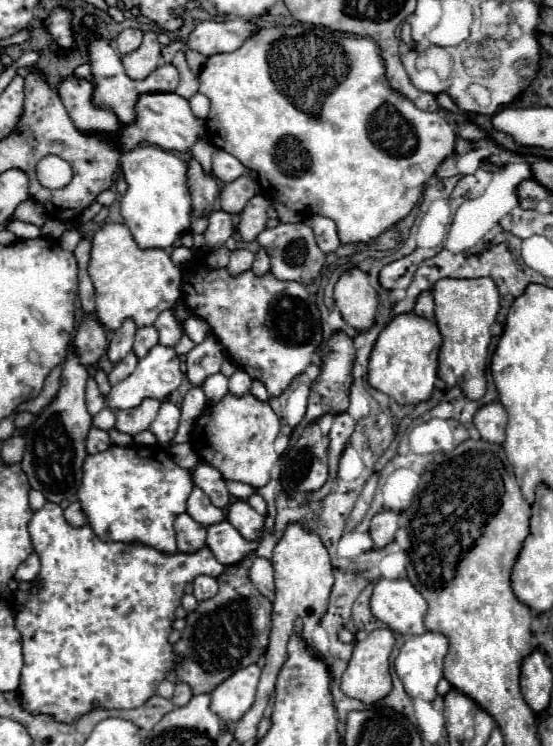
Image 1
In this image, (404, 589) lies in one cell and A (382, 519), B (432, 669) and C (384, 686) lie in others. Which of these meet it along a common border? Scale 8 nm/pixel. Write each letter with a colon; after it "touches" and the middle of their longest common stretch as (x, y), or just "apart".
A: apart
B: touches (413, 634)
C: touches (390, 629)

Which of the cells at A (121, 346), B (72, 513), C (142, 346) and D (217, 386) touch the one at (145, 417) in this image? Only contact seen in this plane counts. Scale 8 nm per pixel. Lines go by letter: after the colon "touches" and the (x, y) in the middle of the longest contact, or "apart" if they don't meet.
A: apart
B: apart
C: apart
D: apart

